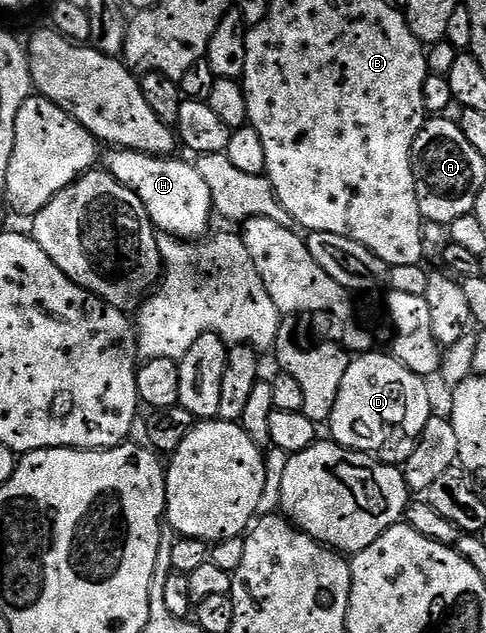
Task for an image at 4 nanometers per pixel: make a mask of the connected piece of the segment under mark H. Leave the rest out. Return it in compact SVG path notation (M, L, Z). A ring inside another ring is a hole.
M117 148L111 149L109 151L110 155L107 156L106 162L104 158L105 169L110 171L110 175L120 184L124 184L129 188L132 193L139 198L144 204L144 208L148 212L150 217L150 223L154 225L155 231L161 232L163 234L170 234L174 238L181 238L183 240L202 240L207 237L208 231L206 229L210 226L210 216L215 213L213 206L212 193L208 190L208 185L204 182L204 177L200 176L197 165L191 164L190 166L186 162L177 162L177 157L174 156L155 156L153 154L141 154L135 150L120 150Z

